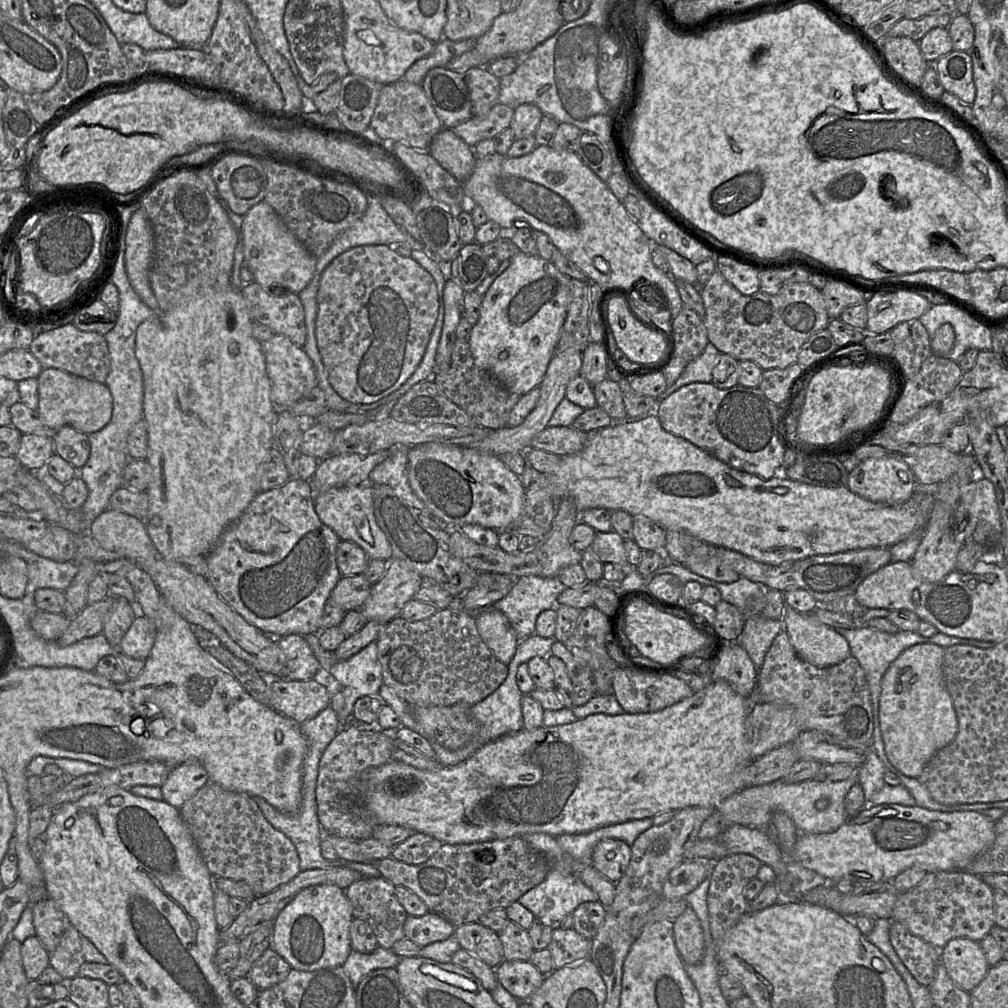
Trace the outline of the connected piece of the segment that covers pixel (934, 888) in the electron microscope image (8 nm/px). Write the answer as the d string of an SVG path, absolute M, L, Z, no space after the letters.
M966 871L929 872L915 887L899 894L890 919L902 923L913 935L939 950L953 938L965 937L979 942L995 925L994 890L981 877Z

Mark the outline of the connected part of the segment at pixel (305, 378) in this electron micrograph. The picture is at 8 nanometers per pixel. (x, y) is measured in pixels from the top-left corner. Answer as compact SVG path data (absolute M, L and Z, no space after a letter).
M275 334L262 343L266 371L271 383L271 399L274 406L291 405L313 388L317 387L317 378L313 363L302 347L287 336Z

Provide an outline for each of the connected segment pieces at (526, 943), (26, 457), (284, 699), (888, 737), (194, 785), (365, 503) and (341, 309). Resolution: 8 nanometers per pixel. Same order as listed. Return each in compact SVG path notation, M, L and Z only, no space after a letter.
M509 920L497 934L502 942L504 960L530 961L535 950L527 930Z
M52 433L22 434L16 459L31 472L45 468L48 459L55 453Z
M269 679L275 711L302 724L330 705L327 688L315 679Z
M915 644L904 650L881 680L880 731L886 756L905 776L918 778L924 767L958 732L957 715L943 676L944 648Z
M185 762L170 771L160 789L165 802L180 808L208 782L208 774L200 763Z
M371 482L358 486L331 488L315 496L314 506L320 520L330 527L341 540L358 544L370 559L382 559L388 562L391 560L391 545L377 524L374 515Z
M386 245L357 246L339 255L324 270L317 292L316 341L334 390L352 404L372 404L398 390L421 362L438 316L437 287L432 276L411 257L403 257Z

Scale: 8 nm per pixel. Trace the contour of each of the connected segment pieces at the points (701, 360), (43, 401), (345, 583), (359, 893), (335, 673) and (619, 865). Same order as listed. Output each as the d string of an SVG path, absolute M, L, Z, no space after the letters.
M709 342L704 351L697 358L688 362L685 370L676 382L668 387L659 397L655 398L655 401L661 403L673 392L678 391L681 387L689 383L711 383L712 371L718 363L721 354L722 353Z
M56 368L43 369L37 379L39 393L37 412L50 432L70 426L89 435L101 430L111 420L113 398L104 383L75 376Z
M364 574L342 576L332 590L330 601L346 612L360 609L372 586Z
M381 876L360 878L345 890L345 894L351 904L353 917L369 924L378 946L392 949L395 942L405 937L404 923L408 914L395 896L395 885Z
M307 634L305 638L313 654L319 661L320 667L329 672L341 685L345 705L338 714L338 720L345 725L354 717L353 710L355 702L366 695L377 695L383 684L381 664L378 659L377 642L370 642L347 660L338 660L333 653L334 651L325 650L320 646L318 634Z
M603 839L592 852L591 865L616 883L624 875L631 858L631 846L619 839Z

